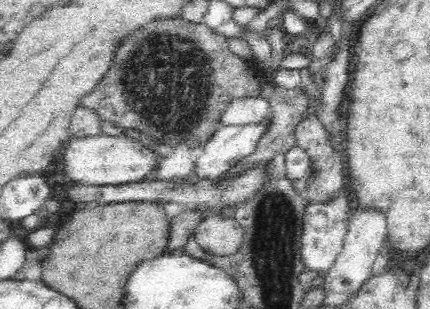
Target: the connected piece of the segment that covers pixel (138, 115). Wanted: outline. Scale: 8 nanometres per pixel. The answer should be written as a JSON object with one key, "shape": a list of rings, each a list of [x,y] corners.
{"shape":[[[160,16],[159,18],[152,18],[147,21],[145,25],[139,25],[139,27],[137,27],[133,32],[121,38],[119,45],[117,45],[117,49],[115,49],[115,55],[113,55],[113,59],[111,59],[111,65],[109,65],[107,73],[105,73],[105,75],[95,83],[95,87],[91,89],[91,92],[87,95],[83,95],[79,101],[80,105],[89,107],[95,111],[95,113],[98,114],[99,119],[110,121],[117,127],[135,129],[139,132],[152,135],[155,139],[159,140],[164,148],[168,147],[173,149],[177,144],[183,142],[193,149],[193,145],[201,142],[203,146],[203,144],[211,138],[211,135],[215,133],[215,125],[217,125],[219,115],[227,109],[227,106],[234,99],[259,96],[260,85],[264,80],[265,76],[263,71],[259,70],[255,63],[243,60],[241,57],[237,56],[237,54],[231,52],[227,38],[215,34],[215,32],[205,26],[203,22],[197,24],[185,21],[179,16]]]}

